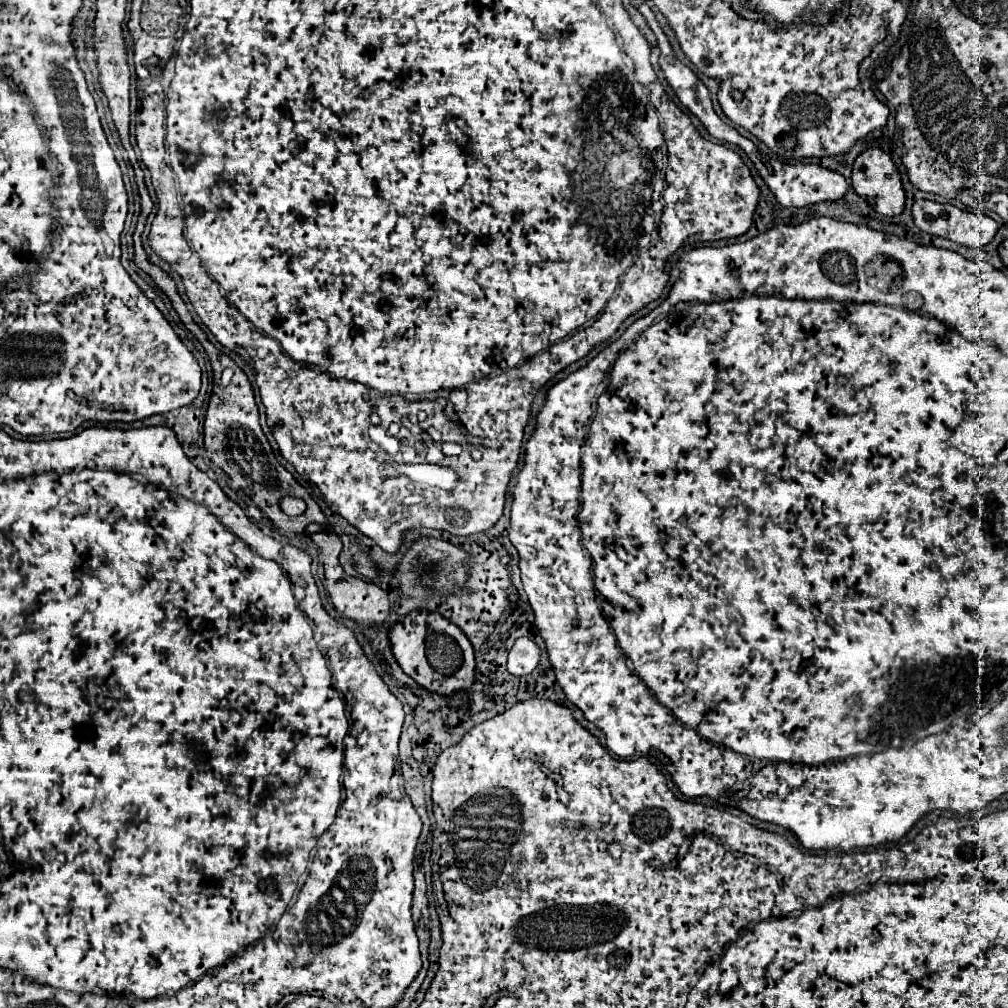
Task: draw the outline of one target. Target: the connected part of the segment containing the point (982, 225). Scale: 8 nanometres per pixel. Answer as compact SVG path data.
M916 200L912 206L912 216L914 216L914 224L932 234L932 236L942 236L948 238L956 244L968 246L968 248L984 248L986 244L992 242L992 238L998 232L998 224L986 216L986 214L978 214L978 212L968 212L968 210L960 210L952 204L938 204L938 202L930 202L930 200Z

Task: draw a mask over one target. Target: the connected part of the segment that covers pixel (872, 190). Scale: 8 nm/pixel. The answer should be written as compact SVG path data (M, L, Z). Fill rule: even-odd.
M868 148L854 160L852 188L860 198L874 198L874 210L882 216L896 216L904 210L900 174L892 158L878 148Z

